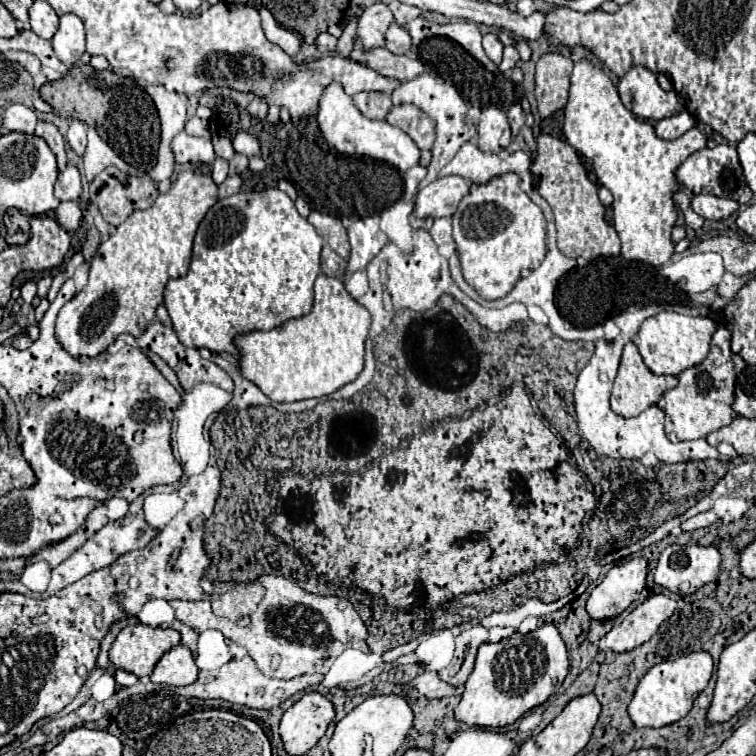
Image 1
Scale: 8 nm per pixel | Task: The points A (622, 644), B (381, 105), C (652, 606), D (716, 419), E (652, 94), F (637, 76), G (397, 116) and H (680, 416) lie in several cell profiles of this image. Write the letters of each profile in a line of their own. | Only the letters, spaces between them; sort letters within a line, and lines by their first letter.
A C
B
D H
E F
G

